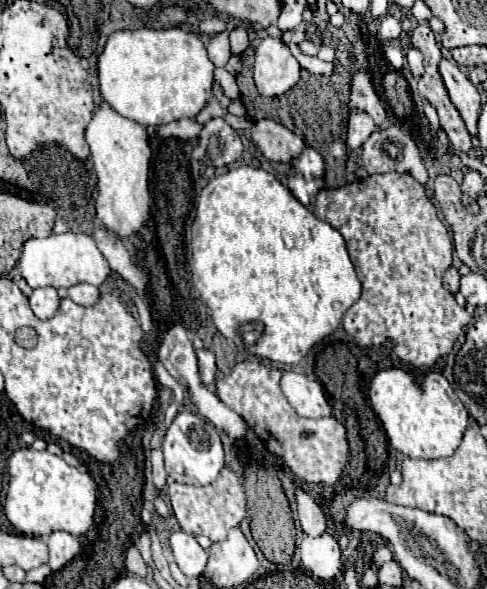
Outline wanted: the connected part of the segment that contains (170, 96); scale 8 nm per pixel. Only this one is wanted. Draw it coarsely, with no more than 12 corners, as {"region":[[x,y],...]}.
{"region":[[182,28],[118,30],[102,100],[142,126],[198,116],[214,64]]}

